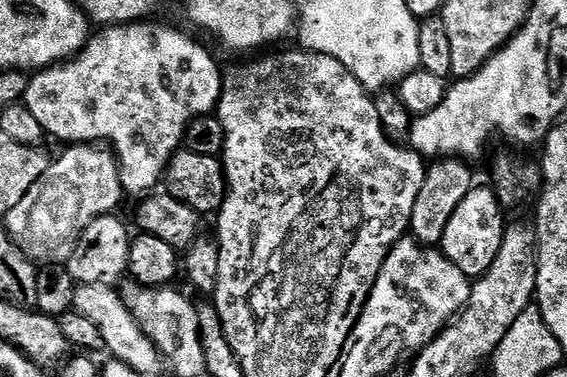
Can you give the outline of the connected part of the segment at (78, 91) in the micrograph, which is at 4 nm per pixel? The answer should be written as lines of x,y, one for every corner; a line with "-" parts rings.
155,21
100,29
75,57
38,71
28,81
25,95
25,104
44,135
52,134
63,144
109,144
119,163
119,179
127,196
146,196
160,185
169,161
184,145
187,125
212,113
223,91
224,71
219,70
214,56
189,35

